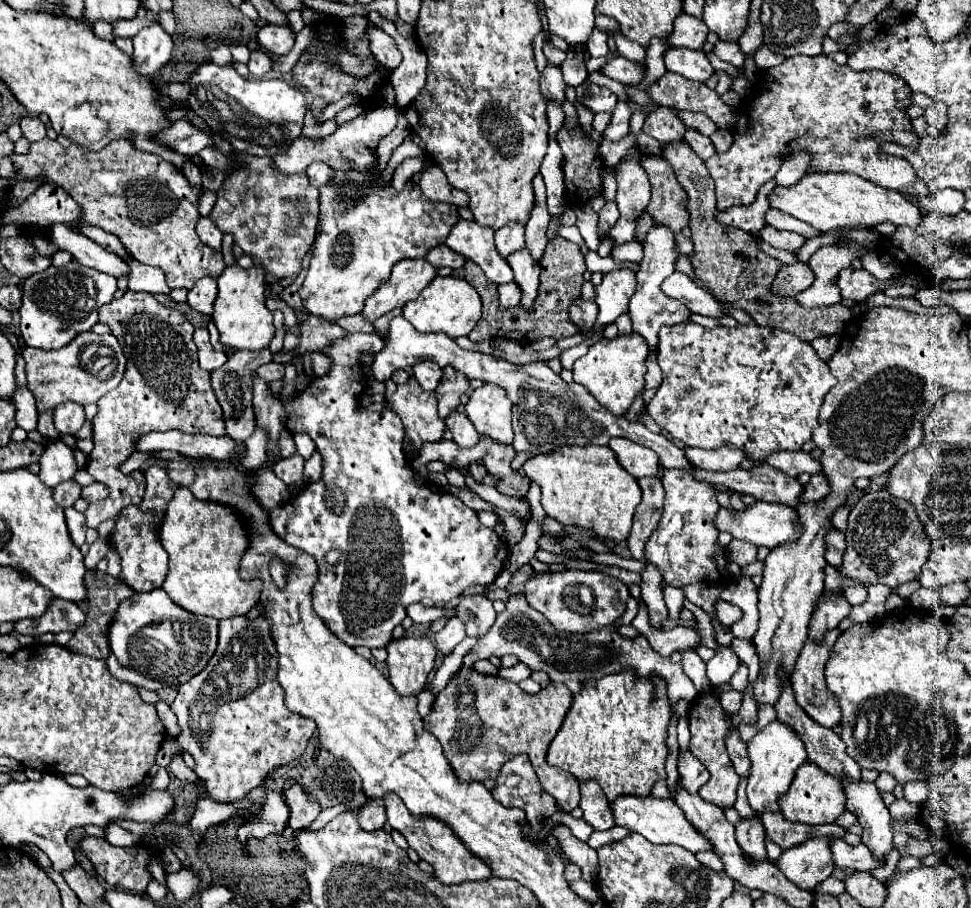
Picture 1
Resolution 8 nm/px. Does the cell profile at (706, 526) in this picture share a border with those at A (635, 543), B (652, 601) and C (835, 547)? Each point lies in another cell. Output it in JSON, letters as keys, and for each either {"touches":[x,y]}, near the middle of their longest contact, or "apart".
{"A":{"touches":[659,519]},"B":{"touches":[658,570]},"C":"apart"}

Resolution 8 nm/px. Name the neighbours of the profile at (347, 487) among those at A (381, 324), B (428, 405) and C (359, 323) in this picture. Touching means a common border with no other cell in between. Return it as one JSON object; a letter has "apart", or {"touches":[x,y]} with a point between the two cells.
{"A":{"touches":[378,335]},"B":{"touches":[403,430]},"C":{"touches":[361,332]}}

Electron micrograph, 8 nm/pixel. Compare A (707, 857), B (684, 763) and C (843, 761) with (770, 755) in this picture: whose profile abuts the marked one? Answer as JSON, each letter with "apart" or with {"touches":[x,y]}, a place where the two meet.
{"A":"apart","B":"apart","C":{"touches":[797,736]}}

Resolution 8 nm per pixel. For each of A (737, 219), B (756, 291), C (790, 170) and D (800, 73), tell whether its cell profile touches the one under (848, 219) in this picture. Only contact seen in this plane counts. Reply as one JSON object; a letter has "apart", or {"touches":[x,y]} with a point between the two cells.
{"A":{"touches":[768,197]},"B":"apart","C":{"touches":[791,186]},"D":{"touches":[863,178]}}

